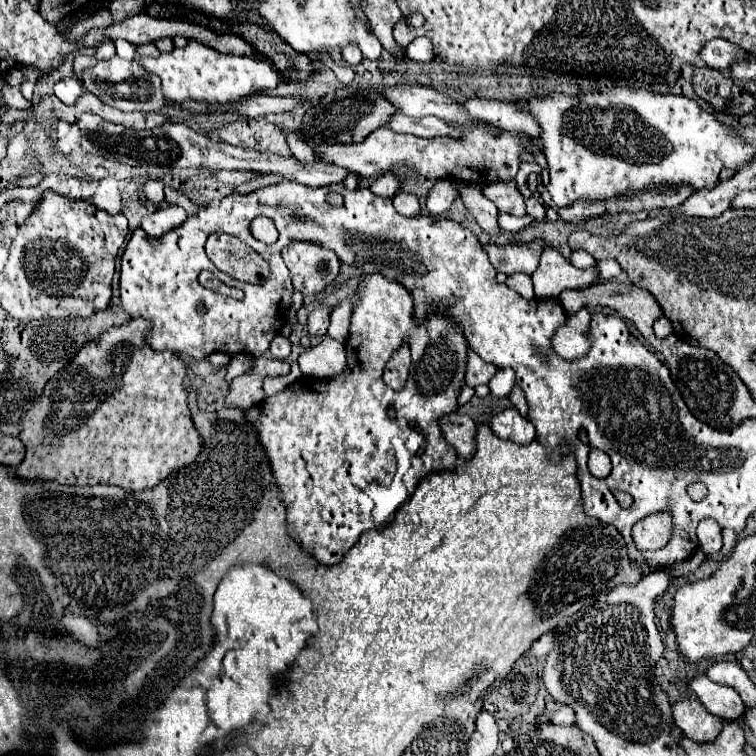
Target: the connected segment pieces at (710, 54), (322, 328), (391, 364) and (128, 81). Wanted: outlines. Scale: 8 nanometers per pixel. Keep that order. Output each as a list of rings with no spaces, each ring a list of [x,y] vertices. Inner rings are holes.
[[[713,39],[713,41],[707,41],[701,51],[699,51],[699,57],[705,65],[713,67],[713,69],[729,69],[731,63],[737,59],[737,57],[743,57],[743,49],[725,41],[725,39]]]
[[[319,305],[309,313],[309,335],[311,337],[325,337],[327,335],[327,327],[329,327],[329,315],[331,315],[331,307],[329,305]]]
[[[401,345],[393,355],[391,359],[387,361],[385,365],[385,375],[383,375],[383,381],[385,385],[389,385],[391,389],[403,389],[405,387],[405,381],[409,377],[409,369],[411,366],[410,349],[407,345]]]
[[[113,57],[109,61],[99,61],[91,69],[83,73],[85,91],[97,95],[103,103],[119,109],[119,111],[159,111],[165,105],[163,93],[159,89],[159,79],[147,73],[139,63],[125,61],[121,57]]]

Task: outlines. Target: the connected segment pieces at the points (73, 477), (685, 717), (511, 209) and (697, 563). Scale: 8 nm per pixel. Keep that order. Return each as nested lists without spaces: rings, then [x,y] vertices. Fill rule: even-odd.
[[[141,317],[131,319],[129,325],[113,327],[109,331],[101,333],[101,337],[97,341],[87,343],[77,353],[77,357],[69,363],[67,371],[61,369],[55,377],[51,377],[51,381],[45,385],[43,393],[33,401],[33,405],[21,417],[19,439],[25,445],[25,459],[17,467],[17,475],[21,479],[45,479],[45,481],[57,481],[61,485],[115,485],[115,487],[129,489],[129,491],[145,491],[145,489],[157,485],[159,481],[163,481],[173,469],[185,467],[187,463],[191,463],[199,455],[201,437],[199,437],[199,433],[197,433],[197,429],[193,425],[193,419],[191,419],[191,409],[189,409],[189,403],[187,403],[187,391],[181,385],[181,381],[185,377],[185,365],[171,351],[163,351],[163,353],[153,351],[143,339],[147,329],[149,329],[149,321],[145,321]]]
[[[677,703],[673,705],[673,719],[675,725],[697,743],[713,741],[725,725],[725,719],[707,711],[677,711]]]
[[[516,182],[509,183],[489,183],[482,185],[483,194],[493,201],[502,213],[515,213],[515,215],[525,215],[525,203],[523,195],[517,191]]]
[[[697,549],[697,553],[693,553],[693,557],[689,557],[689,561],[679,561],[677,565],[669,565],[669,573],[673,573],[673,577],[687,577],[691,573],[695,573],[703,563],[705,563],[707,555]]]

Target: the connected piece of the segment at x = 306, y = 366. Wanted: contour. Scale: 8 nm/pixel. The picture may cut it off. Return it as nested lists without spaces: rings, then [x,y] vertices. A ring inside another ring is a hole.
[[[325,337],[319,345],[301,353],[298,363],[305,377],[329,379],[329,377],[341,375],[347,365],[345,345],[331,337]]]

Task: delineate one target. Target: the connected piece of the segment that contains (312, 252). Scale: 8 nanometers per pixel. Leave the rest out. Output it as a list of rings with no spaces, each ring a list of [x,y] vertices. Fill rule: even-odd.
[[[293,241],[283,249],[283,261],[291,271],[293,287],[303,295],[323,291],[339,273],[337,255],[311,241]]]

